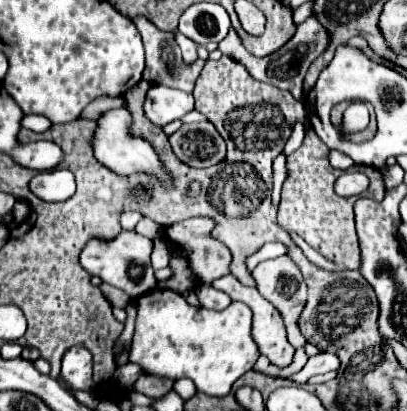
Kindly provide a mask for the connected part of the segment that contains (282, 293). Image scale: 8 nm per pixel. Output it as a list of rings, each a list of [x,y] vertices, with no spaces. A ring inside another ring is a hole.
[[[277,257],[277,259],[267,259],[267,261],[261,261],[255,271],[253,271],[253,277],[257,281],[257,291],[267,297],[269,301],[273,301],[273,305],[283,313],[283,321],[285,321],[285,327],[287,327],[287,337],[291,341],[291,345],[295,347],[295,359],[291,363],[291,367],[287,369],[279,369],[275,367],[273,363],[269,363],[267,359],[257,359],[255,363],[255,371],[263,373],[263,375],[291,375],[291,373],[297,373],[299,369],[303,369],[303,365],[307,363],[307,353],[305,353],[305,345],[307,345],[307,339],[303,337],[301,329],[299,329],[299,315],[307,303],[307,285],[303,281],[303,275],[299,271],[299,267],[295,265],[295,261],[291,257]]]

